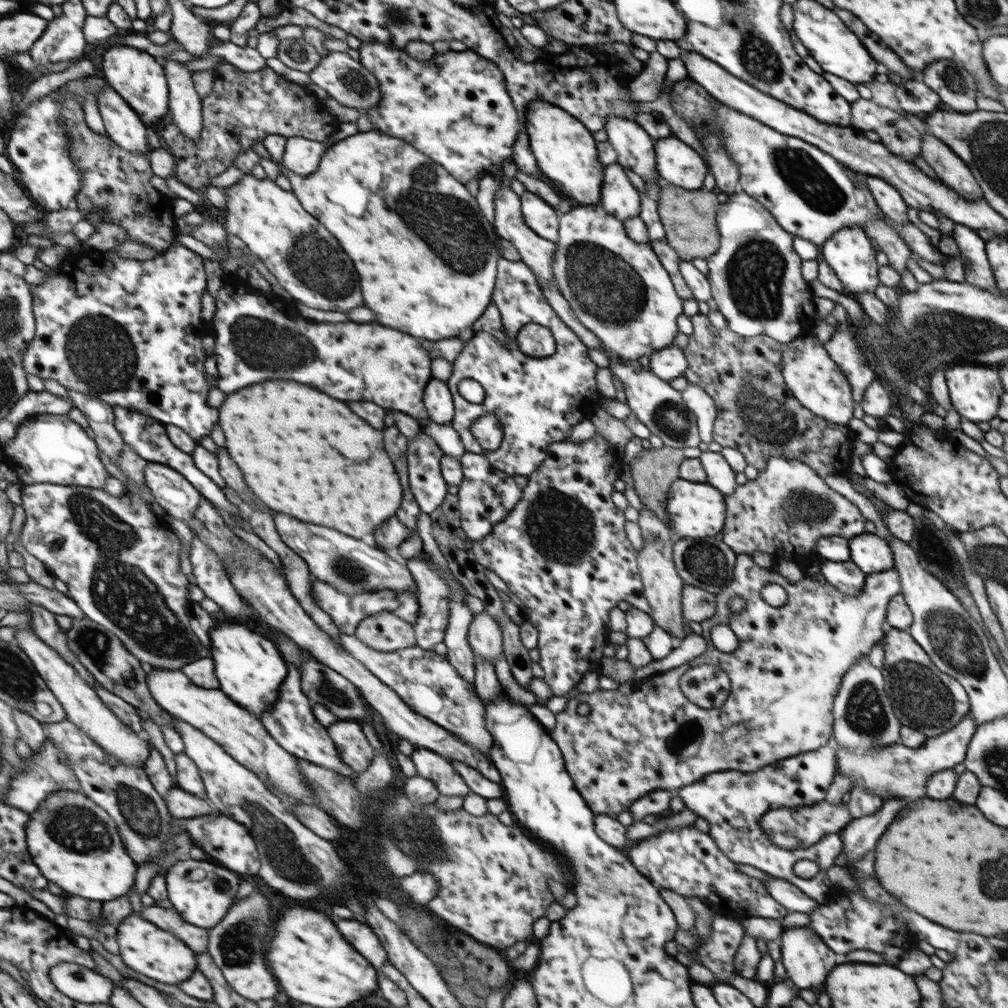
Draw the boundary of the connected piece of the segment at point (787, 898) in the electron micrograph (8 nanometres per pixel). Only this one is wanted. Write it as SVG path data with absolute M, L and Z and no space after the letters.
M770 874L765 879L766 885L769 886L769 893L773 895L778 903L791 911L805 912L806 914L810 914L812 910L821 905L787 881L784 878L770 876Z

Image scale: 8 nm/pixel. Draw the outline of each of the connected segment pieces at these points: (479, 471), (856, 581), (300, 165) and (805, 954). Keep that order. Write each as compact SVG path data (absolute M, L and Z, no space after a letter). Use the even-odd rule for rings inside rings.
M464 451L460 460L463 468L463 479L460 486L455 488L458 497L458 508L461 512L461 526L466 536L474 542L492 534L492 528L508 518L509 512L521 502L522 488L512 476L498 469L480 452Z
M821 562L821 572L829 584L848 596L856 597L865 587L868 575L858 568L857 564L846 562Z
M305 137L289 138L283 165L302 176L310 176L321 168L331 142L309 140Z
M796 926L783 929L780 946L782 964L784 964L786 969L787 978L800 990L806 988L812 989L812 986L820 986L826 980L826 974L836 966L837 953L810 927Z

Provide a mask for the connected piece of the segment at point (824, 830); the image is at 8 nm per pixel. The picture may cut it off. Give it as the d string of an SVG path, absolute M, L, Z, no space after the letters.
M821 800L820 803L810 807L778 807L770 809L769 814L763 816L762 824L770 840L776 845L786 849L810 848L820 842L825 835L836 834L853 822L854 816L849 806L840 802L838 806Z

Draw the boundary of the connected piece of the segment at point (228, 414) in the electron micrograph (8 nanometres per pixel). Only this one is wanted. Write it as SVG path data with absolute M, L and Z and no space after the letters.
M272 380L232 394L221 410L221 422L228 434L228 450L242 466L248 484L278 512L362 538L394 516L401 505L404 492L399 474L384 450L383 430L372 428L346 402L326 392L300 382Z

